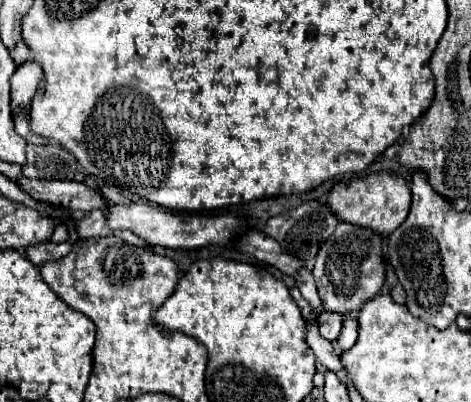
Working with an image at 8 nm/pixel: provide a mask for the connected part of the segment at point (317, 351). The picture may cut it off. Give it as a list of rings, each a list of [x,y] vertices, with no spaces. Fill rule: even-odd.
[[[315,318],[313,324],[307,324],[305,340],[307,340],[309,348],[313,350],[313,354],[315,354],[315,358],[317,358],[319,364],[323,364],[327,370],[335,372],[341,382],[351,382],[351,378],[347,376],[347,372],[345,372],[345,368],[343,368],[343,364],[341,364],[341,358],[339,358],[339,354],[335,352],[333,344],[319,334],[319,320],[317,320],[317,318]]]

